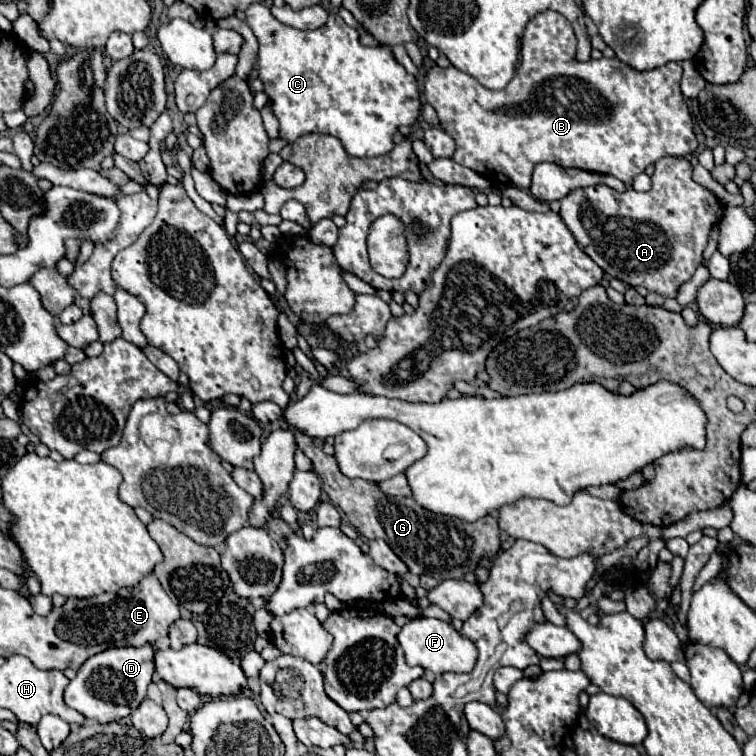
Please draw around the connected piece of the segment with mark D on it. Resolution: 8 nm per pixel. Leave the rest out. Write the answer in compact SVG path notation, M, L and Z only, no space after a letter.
M146 644L142 648L110 648L90 656L64 690L64 702L84 718L100 724L130 716L146 698L146 688L154 674L154 652L154 646Z

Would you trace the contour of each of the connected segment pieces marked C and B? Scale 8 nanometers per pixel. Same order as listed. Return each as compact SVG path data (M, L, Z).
M252 4L246 10L246 22L254 30L260 44L256 60L258 78L264 84L264 92L270 100L270 110L280 122L280 138L288 144L294 144L298 136L320 132L336 136L344 144L346 152L354 158L382 156L394 148L394 132L400 126L412 126L416 122L420 114L420 92L416 78L410 76L394 58L390 46L362 46L358 30L348 26L338 14L330 14L328 22L316 30L296 30L280 24L270 14L268 6Z
M554 10L534 16L522 36L522 68L504 90L488 90L476 78L458 68L432 66L426 74L424 96L436 110L440 126L454 138L454 160L472 168L490 182L516 188L530 188L530 176L536 164L554 162L562 168L580 168L588 172L610 174L632 184L632 180L664 156L684 158L696 152L698 142L692 132L692 118L680 92L682 66L668 62L650 72L638 72L618 58L600 58L576 62L576 36L568 20Z

